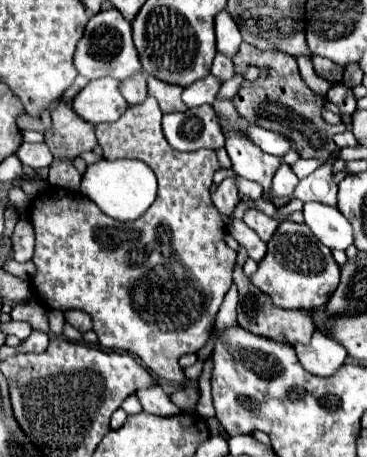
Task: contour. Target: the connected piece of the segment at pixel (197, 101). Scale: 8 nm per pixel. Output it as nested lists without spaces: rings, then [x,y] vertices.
[[[210,73],[204,79],[198,79],[196,83],[188,85],[182,93],[182,101],[188,107],[200,107],[206,103],[212,105],[212,101],[216,99],[216,95],[220,91],[220,85],[222,85],[222,81]]]

